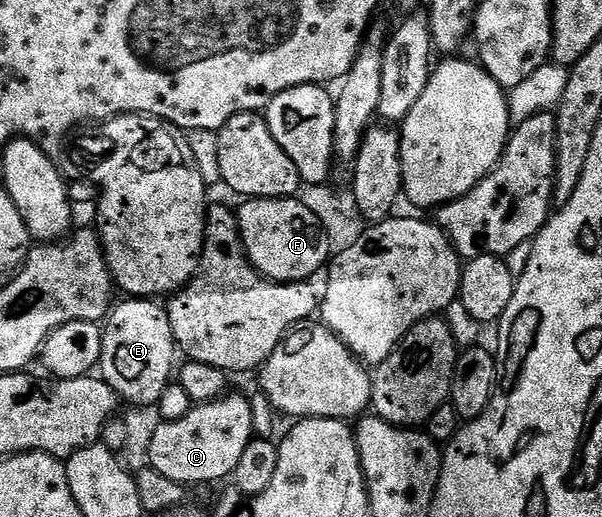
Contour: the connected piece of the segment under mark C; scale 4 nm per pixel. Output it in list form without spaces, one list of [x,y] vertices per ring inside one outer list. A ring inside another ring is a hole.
[[[227,394],[212,404],[196,404],[179,420],[168,420],[157,425],[150,440],[149,467],[164,478],[183,486],[214,484],[217,480],[233,477],[245,447],[255,439],[252,406],[244,395]]]

